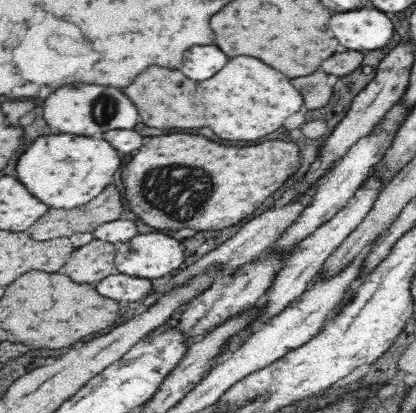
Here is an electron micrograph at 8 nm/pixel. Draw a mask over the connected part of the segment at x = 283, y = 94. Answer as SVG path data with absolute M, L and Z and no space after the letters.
M244 56L230 60L228 66L224 66L224 70L220 70L220 74L210 78L208 82L200 82L196 98L206 106L206 120L208 126L214 130L214 134L218 134L224 140L244 140L244 142L260 140L266 134L276 132L282 126L282 120L290 112L298 112L304 104L302 94L290 84L290 80L284 74L280 74L278 70L266 66L256 58L244 58Z

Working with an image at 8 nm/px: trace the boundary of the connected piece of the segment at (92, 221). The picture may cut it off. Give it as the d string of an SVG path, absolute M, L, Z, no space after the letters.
M114 184L107 186L96 198L93 198L88 204L72 208L72 210L58 209L48 210L46 214L40 217L30 229L27 229L29 237L38 242L46 242L54 238L70 237L73 234L80 234L80 232L93 233L98 226L105 222L115 221L123 216L124 208L122 207L122 198L120 192L116 189Z

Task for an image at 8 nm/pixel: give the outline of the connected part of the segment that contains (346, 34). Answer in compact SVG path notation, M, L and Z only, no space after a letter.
M352 10L334 14L330 28L336 40L348 50L378 50L393 45L395 25L391 15L381 10Z

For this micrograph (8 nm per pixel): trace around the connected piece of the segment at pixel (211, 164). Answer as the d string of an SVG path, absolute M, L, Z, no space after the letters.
M166 134L156 136L144 144L122 170L122 183L125 188L126 202L146 226L158 231L172 233L180 228L220 230L238 224L246 216L254 214L264 200L268 200L293 174L298 172L300 163L299 150L292 142L270 140L260 146L250 148L226 148L216 142L210 142L202 136L190 134Z

